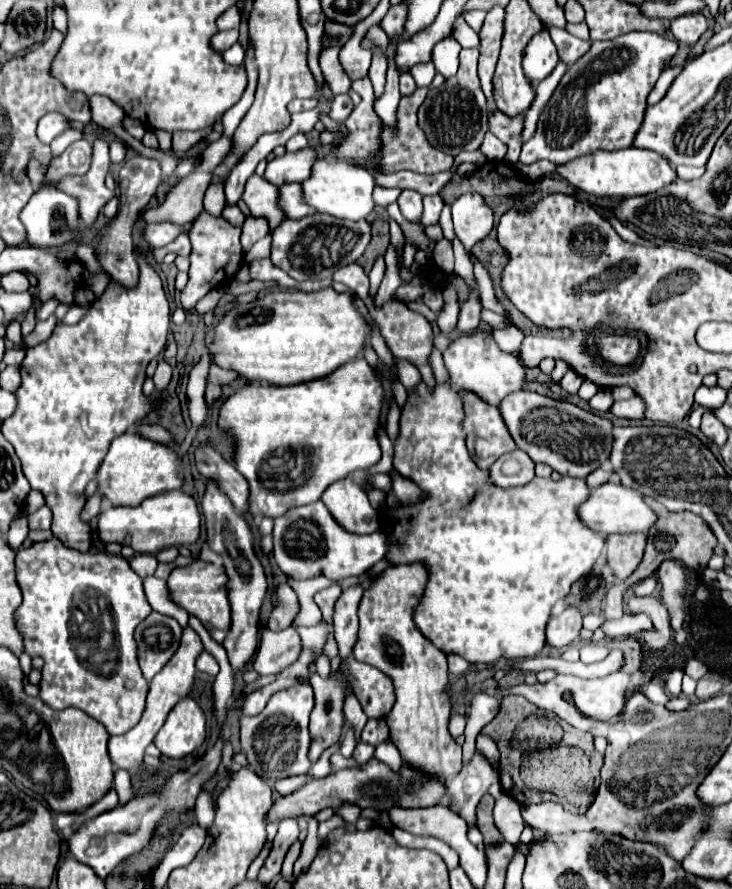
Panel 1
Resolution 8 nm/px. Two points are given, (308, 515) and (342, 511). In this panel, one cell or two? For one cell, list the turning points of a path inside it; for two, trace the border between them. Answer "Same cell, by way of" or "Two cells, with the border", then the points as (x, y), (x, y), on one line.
Two cells, with the border (321, 500), (326, 504), (337, 524), (350, 533), (365, 535), (382, 529)

